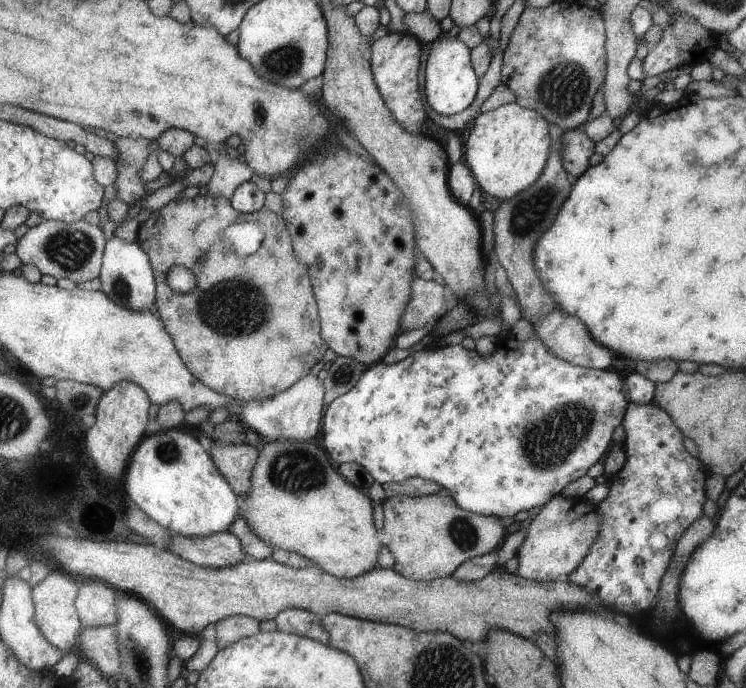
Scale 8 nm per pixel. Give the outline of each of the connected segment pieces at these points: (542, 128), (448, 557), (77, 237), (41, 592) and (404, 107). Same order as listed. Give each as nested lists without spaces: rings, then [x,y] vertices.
[[[518,102],[505,104],[496,110],[481,112],[474,119],[474,123],[470,124],[462,145],[466,148],[464,160],[472,170],[483,194],[490,194],[500,201],[508,200],[530,187],[543,175],[552,150],[551,127],[547,119],[540,116],[537,110],[527,109]]]
[[[442,492],[419,497],[396,495],[386,498],[382,505],[385,516],[382,533],[391,544],[389,549],[395,558],[391,569],[413,581],[429,581],[454,574],[462,562],[479,557],[480,554],[488,554],[504,538],[504,528],[498,524],[496,516],[484,516],[460,510],[456,502]]]
[[[44,220],[29,228],[26,234],[17,240],[15,253],[23,264],[36,266],[42,275],[49,274],[56,279],[70,278],[78,283],[100,276],[106,241],[103,230],[83,220],[72,224]]]
[[[54,568],[42,582],[32,587],[32,600],[35,602],[35,619],[40,632],[47,637],[58,650],[76,650],[82,631],[82,618],[76,608],[76,596],[79,596],[79,581],[68,572]]]
[[[391,32],[384,37],[371,43],[372,52],[371,58],[372,72],[375,76],[375,82],[379,86],[379,91],[383,95],[383,100],[387,102],[387,107],[391,109],[397,121],[404,129],[408,130],[408,126],[412,124],[422,124],[426,120],[424,114],[424,106],[420,100],[420,92],[418,92],[418,66],[420,66],[420,42],[414,38],[414,35],[408,32]]]

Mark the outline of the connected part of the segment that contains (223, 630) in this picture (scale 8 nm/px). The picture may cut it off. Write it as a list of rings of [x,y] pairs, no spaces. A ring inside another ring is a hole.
[[[234,615],[219,620],[216,624],[216,646],[224,650],[231,644],[252,636],[261,630],[261,623],[250,616]]]

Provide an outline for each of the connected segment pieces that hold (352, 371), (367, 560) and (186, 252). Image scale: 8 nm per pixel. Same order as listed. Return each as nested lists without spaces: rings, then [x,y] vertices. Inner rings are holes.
[[[337,356],[328,368],[326,379],[323,380],[323,384],[326,386],[327,403],[330,404],[338,396],[352,390],[366,370],[368,370],[368,366],[356,362],[354,358]]]
[[[286,439],[263,441],[258,449],[259,458],[251,475],[251,494],[241,505],[241,516],[252,532],[272,548],[298,553],[340,579],[356,578],[376,568],[382,546],[376,538],[372,502],[336,472],[326,452],[312,442]]]
[[[222,196],[212,197],[204,200],[206,204],[177,197],[166,206],[152,211],[148,220],[140,225],[137,243],[144,244],[144,248],[148,248],[148,256],[152,256],[156,278],[160,276],[160,292],[156,292],[155,305],[191,373],[208,388],[229,398],[246,402],[266,400],[302,380],[328,350],[322,335],[322,318],[314,285],[308,267],[295,255],[294,238],[281,215],[264,208],[258,212],[239,213],[231,200]],[[248,221],[263,225],[265,237],[254,254],[238,256],[224,242],[222,234],[230,224]],[[158,258],[180,258],[176,266],[188,268],[196,277],[196,286],[186,294],[178,294],[168,288],[162,274],[158,274]]]

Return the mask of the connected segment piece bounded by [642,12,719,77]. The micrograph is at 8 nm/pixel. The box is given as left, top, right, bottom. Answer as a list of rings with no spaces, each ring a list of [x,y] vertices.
[[[672,12],[669,13],[671,15],[672,24],[668,24],[668,26],[664,28],[658,46],[651,48],[648,55],[643,59],[642,68],[644,68],[644,72],[646,72],[646,77],[660,75],[664,72],[668,72],[668,70],[672,70],[672,68],[686,66],[686,64],[690,64],[690,66],[694,67],[696,64],[700,64],[700,62],[712,61],[716,58],[719,40],[716,40],[715,33],[708,30],[708,28],[704,28],[704,26],[700,26],[700,24],[696,22],[696,18],[692,18],[692,16],[688,16],[688,14],[678,15]]]

